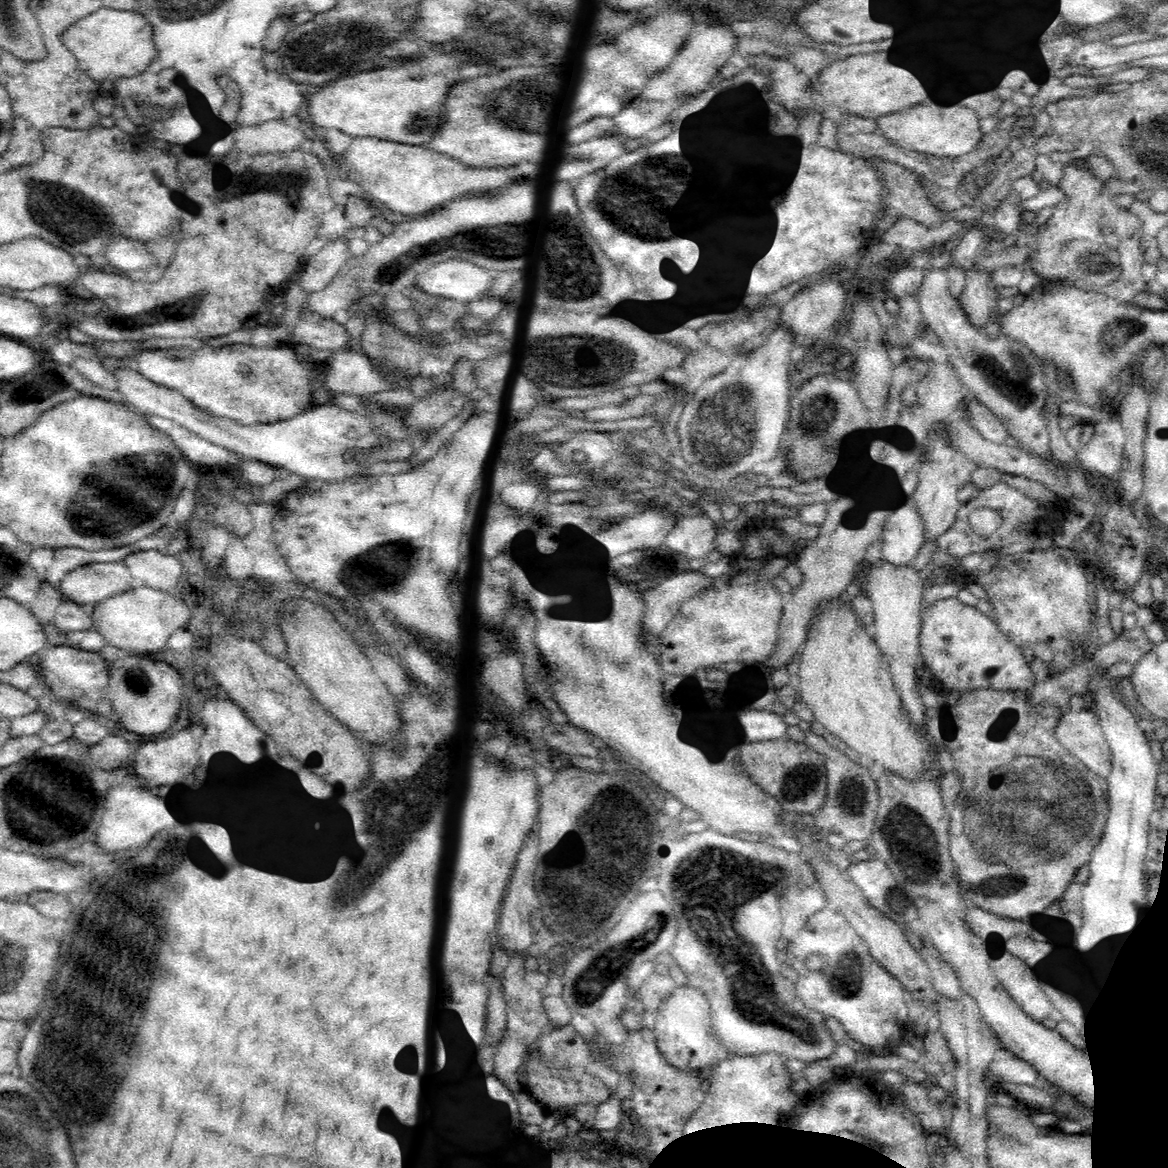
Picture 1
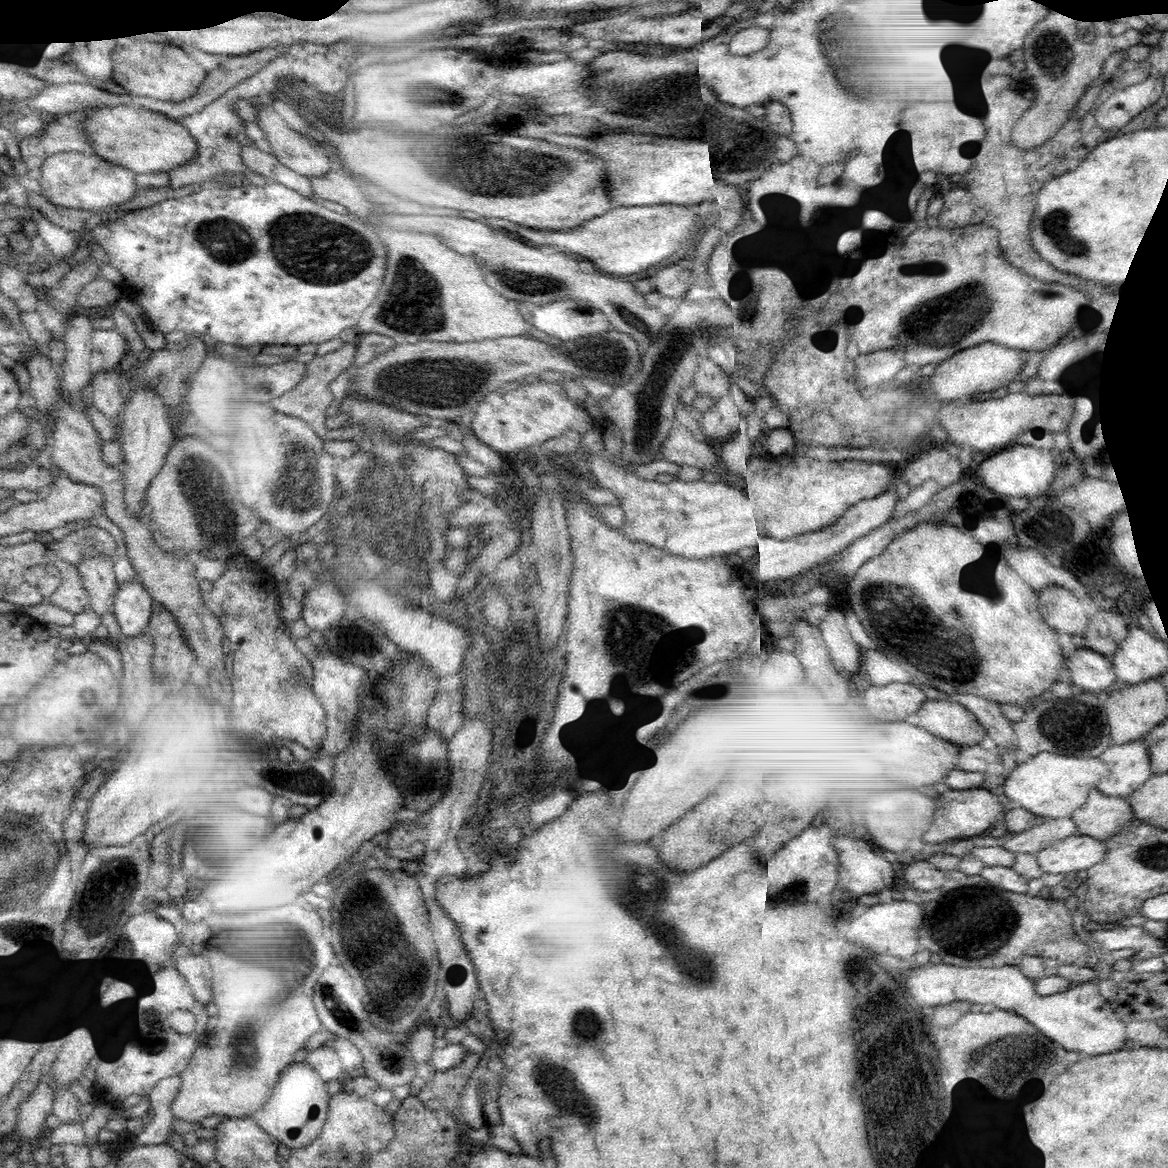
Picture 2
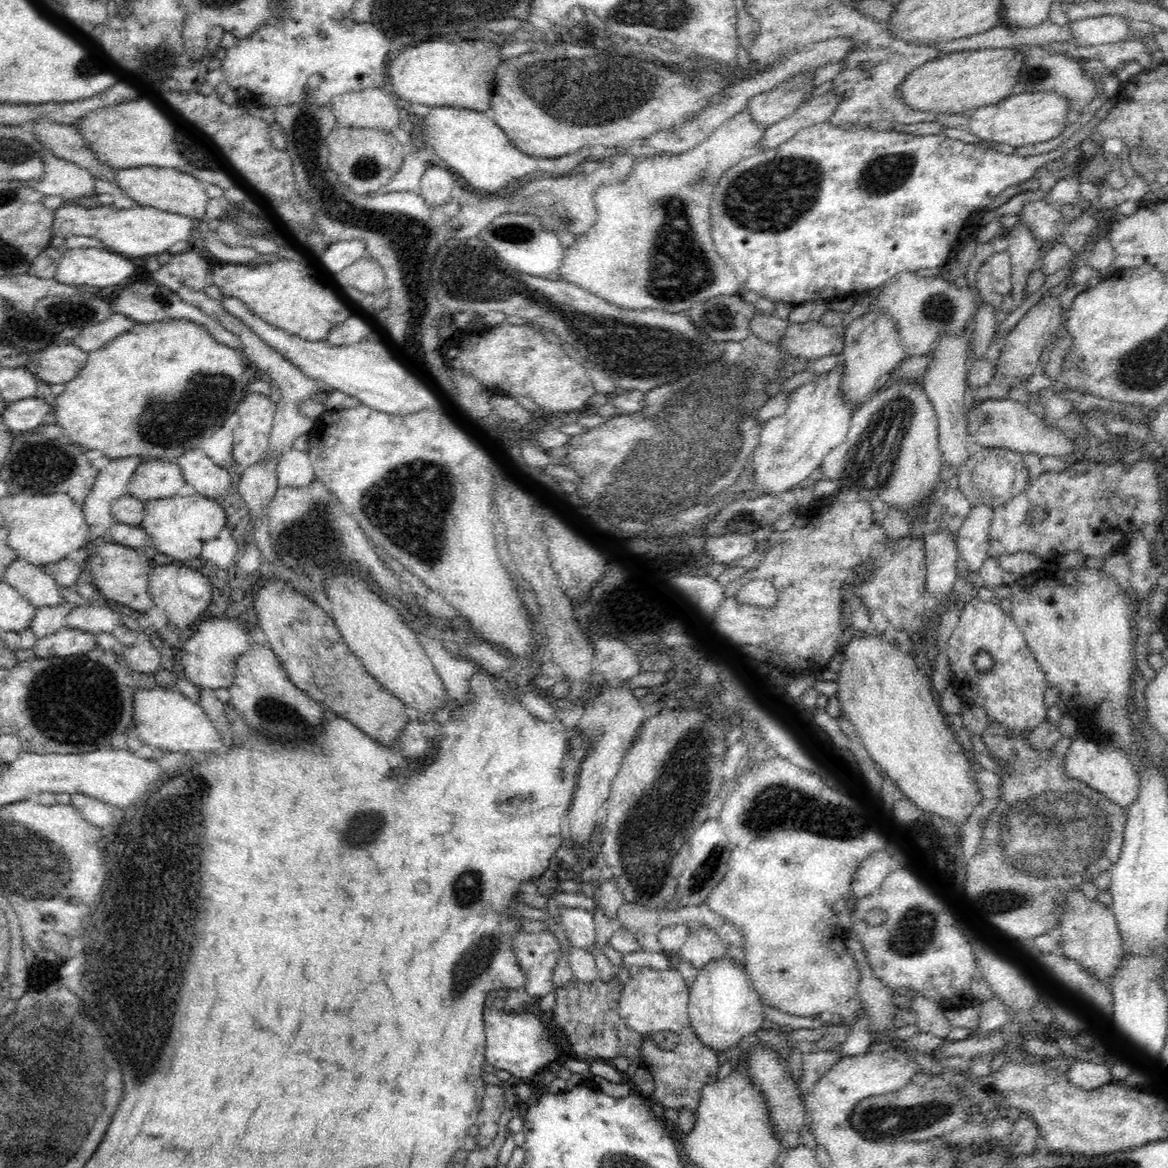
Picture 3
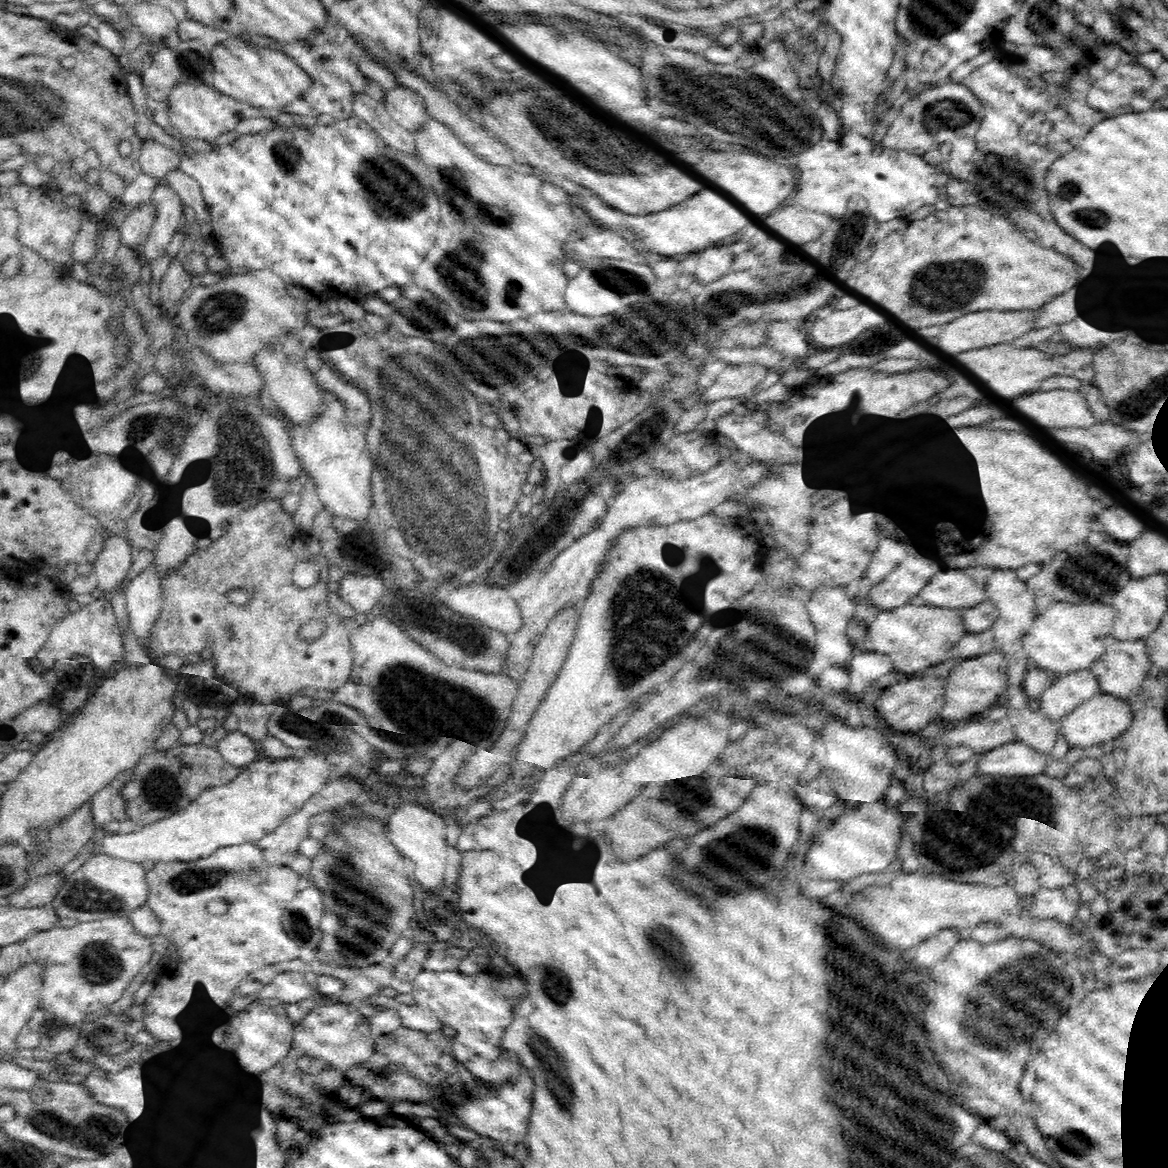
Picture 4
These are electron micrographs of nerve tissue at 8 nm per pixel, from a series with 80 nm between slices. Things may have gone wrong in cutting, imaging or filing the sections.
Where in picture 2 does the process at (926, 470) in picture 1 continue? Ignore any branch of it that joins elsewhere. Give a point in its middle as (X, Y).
(97, 576)

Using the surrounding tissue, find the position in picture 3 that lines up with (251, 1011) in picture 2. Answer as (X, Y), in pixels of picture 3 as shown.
(795, 894)

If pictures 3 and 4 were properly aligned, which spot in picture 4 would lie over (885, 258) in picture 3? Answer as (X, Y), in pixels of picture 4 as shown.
(282, 252)

